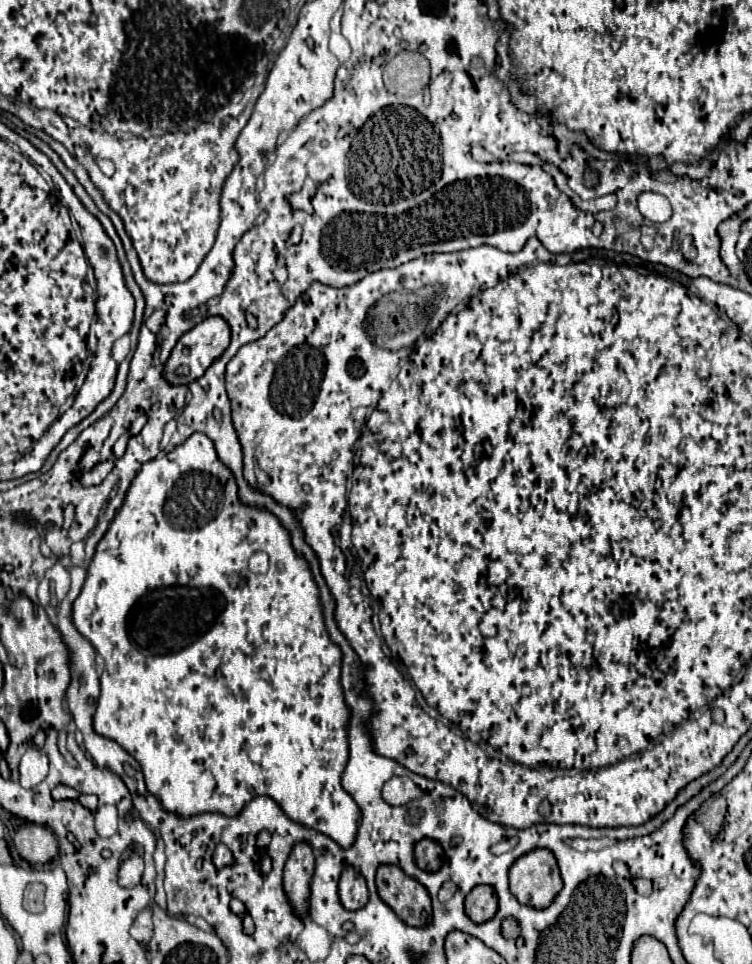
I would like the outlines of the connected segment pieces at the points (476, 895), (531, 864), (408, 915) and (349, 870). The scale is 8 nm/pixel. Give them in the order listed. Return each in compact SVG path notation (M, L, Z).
M476 886L466 896L466 914L474 922L486 922L496 914L498 898L492 886Z
M548 848L522 854L510 868L510 892L526 906L546 908L560 890L560 870Z
M382 864L376 872L376 886L380 898L410 926L424 926L430 920L430 896L428 890L402 868L394 864Z
M346 866L342 870L340 882L338 882L338 892L340 892L342 906L346 910L358 910L368 902L366 880L354 866Z

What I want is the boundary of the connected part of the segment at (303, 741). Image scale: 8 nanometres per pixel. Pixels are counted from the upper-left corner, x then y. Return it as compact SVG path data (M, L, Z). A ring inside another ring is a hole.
M192 434L184 444L176 446L172 452L154 458L140 468L126 494L124 506L118 510L106 536L96 546L96 554L88 566L84 588L72 608L72 620L78 632L90 640L90 644L106 662L106 668L100 676L102 692L94 714L94 730L100 736L116 740L126 752L130 752L140 762L146 788L160 798L166 810L176 812L184 818L202 812L220 812L226 816L236 816L252 798L270 796L294 822L324 832L342 848L348 848L354 842L360 810L354 798L340 786L340 776L348 762L348 708L344 704L340 688L342 654L324 628L324 618L318 602L318 588L312 580L308 564L294 552L294 548L290 546L290 536L276 516L264 510L242 506L242 502L238 500L236 480L232 472L218 460L214 444L206 434ZM258 550L270 556L270 568L266 574L254 574L248 570L248 558ZM202 588L206 588L206 594ZM204 598L206 630L210 626L208 632L204 632Z

